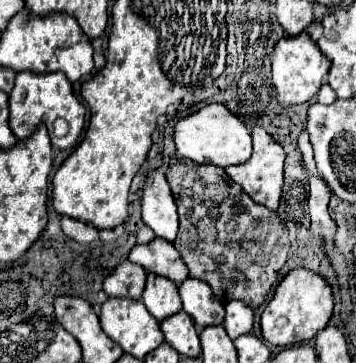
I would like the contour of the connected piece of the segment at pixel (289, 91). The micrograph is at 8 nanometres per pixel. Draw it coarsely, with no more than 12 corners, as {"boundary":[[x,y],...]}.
{"boundary":[[306,32],[278,40],[272,84],[282,106],[312,100],[330,60]]}

